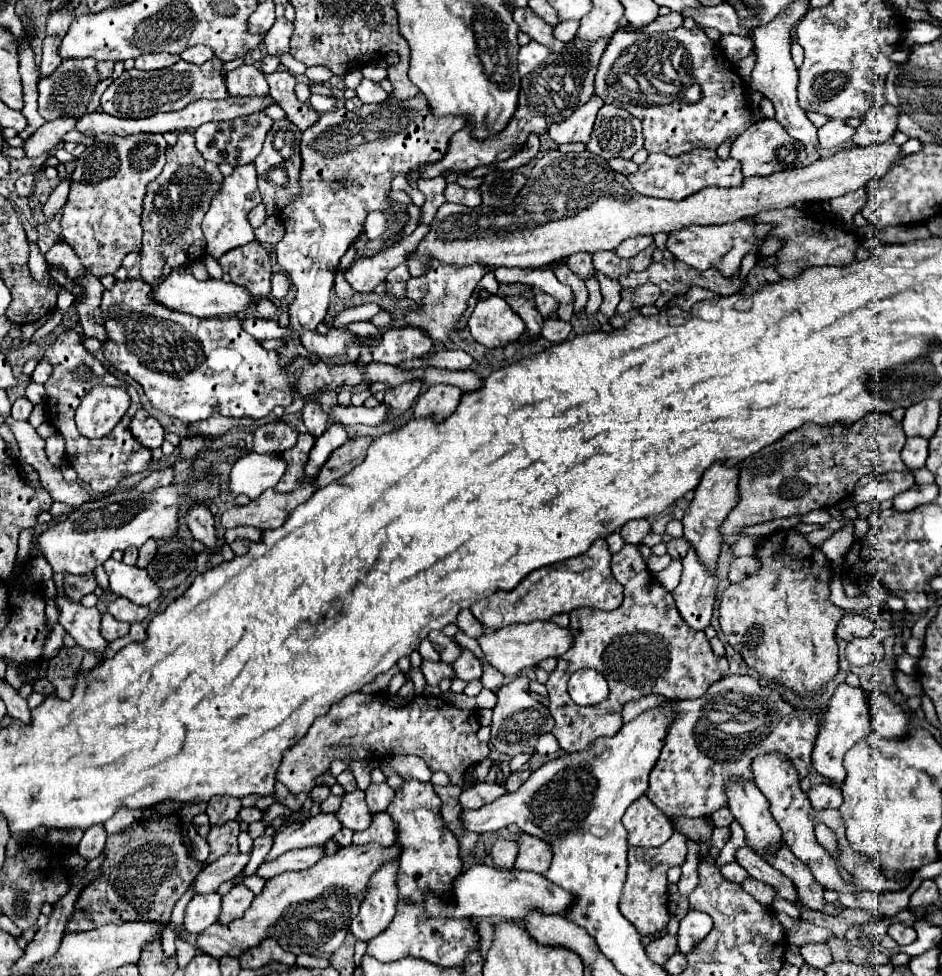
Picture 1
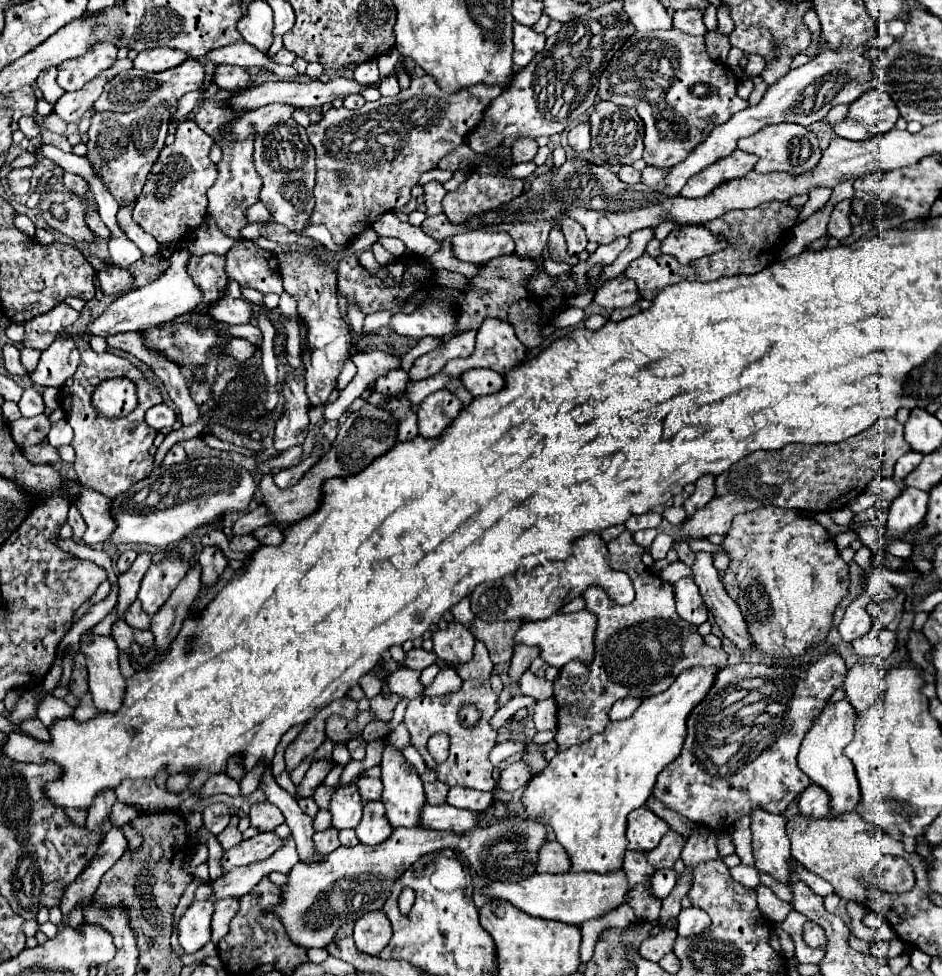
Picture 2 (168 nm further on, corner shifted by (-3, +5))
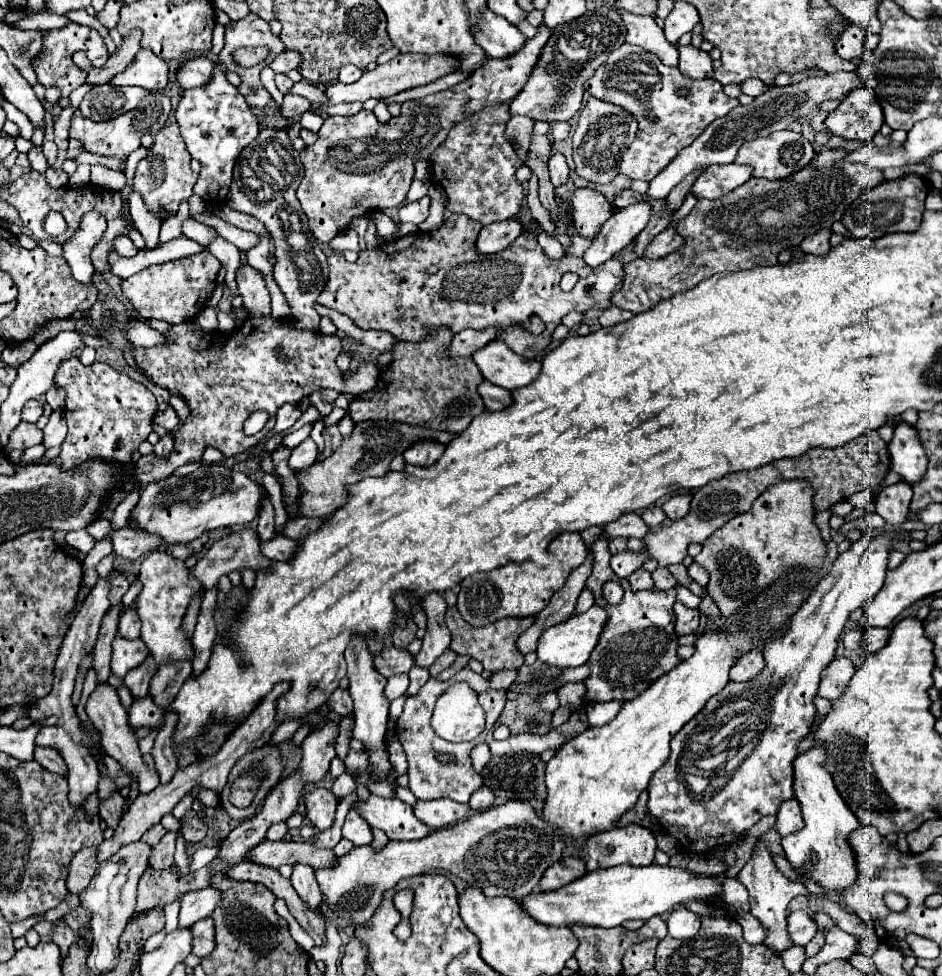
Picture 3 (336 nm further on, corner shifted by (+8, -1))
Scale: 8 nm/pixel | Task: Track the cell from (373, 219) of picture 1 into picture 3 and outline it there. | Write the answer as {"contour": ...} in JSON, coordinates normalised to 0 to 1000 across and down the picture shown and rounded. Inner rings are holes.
{"contour":[[[534,225],[534,227],[525,227],[521,232],[511,234],[504,252],[511,260],[523,260],[523,258],[532,258],[538,252],[542,252],[542,248],[555,238],[555,232],[549,225]]]}

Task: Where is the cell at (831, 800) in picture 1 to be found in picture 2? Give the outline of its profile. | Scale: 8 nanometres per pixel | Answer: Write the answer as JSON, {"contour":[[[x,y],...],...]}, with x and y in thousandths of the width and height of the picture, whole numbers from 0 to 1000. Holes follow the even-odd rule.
{"contour":[[[860,803],[849,814],[847,830],[851,836],[858,836],[862,840],[870,840],[879,836],[879,814],[873,807],[866,807],[866,803]]]}

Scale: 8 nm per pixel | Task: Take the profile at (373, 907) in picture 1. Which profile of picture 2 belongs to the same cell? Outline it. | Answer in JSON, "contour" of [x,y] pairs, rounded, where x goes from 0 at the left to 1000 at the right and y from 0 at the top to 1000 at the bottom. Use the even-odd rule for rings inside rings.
{"contour":[[[393,934],[391,939],[378,943],[376,965],[378,971],[386,977],[401,980],[410,971],[414,959],[416,959],[416,949],[414,943],[408,939],[408,934]]]}

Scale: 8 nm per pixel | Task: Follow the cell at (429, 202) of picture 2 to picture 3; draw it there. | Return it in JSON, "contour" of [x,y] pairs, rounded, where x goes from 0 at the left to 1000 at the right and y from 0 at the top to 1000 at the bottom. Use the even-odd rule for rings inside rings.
{"contour":[[[449,201],[447,205],[434,207],[434,209],[426,211],[426,215],[424,215],[424,225],[426,227],[447,230],[453,221],[455,221],[455,201]]]}

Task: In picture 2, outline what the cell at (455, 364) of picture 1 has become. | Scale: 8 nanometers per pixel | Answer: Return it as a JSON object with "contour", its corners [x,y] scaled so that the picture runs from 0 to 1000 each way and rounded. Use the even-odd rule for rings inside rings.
{"contour":[[[382,359],[374,365],[374,371],[378,373],[380,381],[374,387],[374,391],[361,402],[361,408],[344,416],[344,430],[359,430],[367,422],[367,418],[389,400],[391,393],[399,391],[401,385],[425,377],[427,367],[414,365],[403,359]]]}

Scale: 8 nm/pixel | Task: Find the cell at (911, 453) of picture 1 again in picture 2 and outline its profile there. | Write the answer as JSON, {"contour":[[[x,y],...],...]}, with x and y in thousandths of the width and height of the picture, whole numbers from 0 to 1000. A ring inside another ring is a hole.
{"contour":[[[964,463],[964,465],[960,465],[953,473],[951,473],[951,480],[949,480],[949,494],[953,496],[953,500],[955,502],[960,502],[962,500],[962,496],[960,496],[960,490],[979,473],[979,469],[981,467],[977,467],[977,465],[972,465],[972,463]]]}

